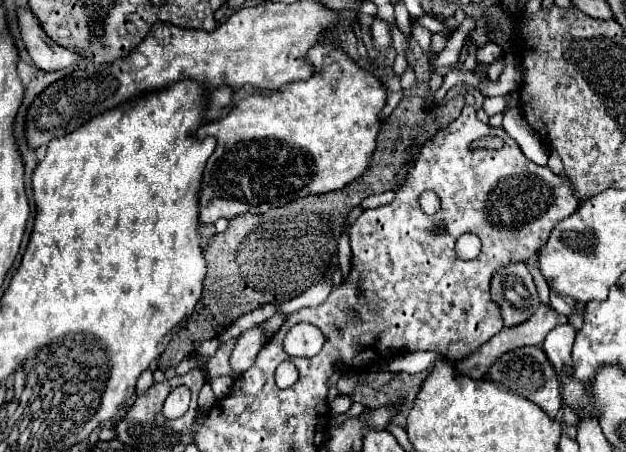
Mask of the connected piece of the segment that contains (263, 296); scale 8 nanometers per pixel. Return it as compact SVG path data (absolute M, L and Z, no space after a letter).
M418 95L402 97L392 115L382 123L378 135L378 149L370 157L370 165L362 173L362 177L354 179L346 189L310 195L296 201L290 201L278 209L272 209L264 215L242 215L230 221L224 233L214 235L204 247L206 259L206 279L202 297L190 315L186 327L182 327L174 339L170 341L164 355L158 359L156 367L160 371L176 369L180 361L186 357L194 357L198 353L198 345L202 339L214 339L220 335L222 327L228 329L238 317L262 307L264 303L280 303L298 297L308 287L316 285L330 259L338 251L340 229L348 217L348 213L360 205L362 199L370 195L378 195L390 189L398 189L394 177L408 159L408 145L412 141L428 141L440 125L448 125L458 117L464 107L464 97L458 95L448 105L442 105L438 111L432 107L424 111L424 99Z

